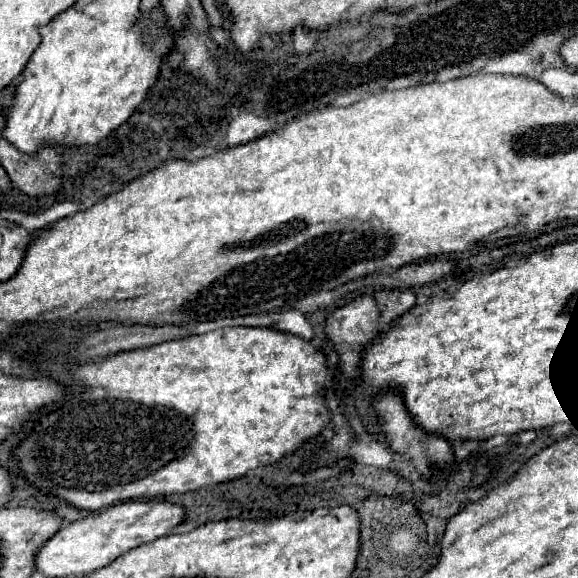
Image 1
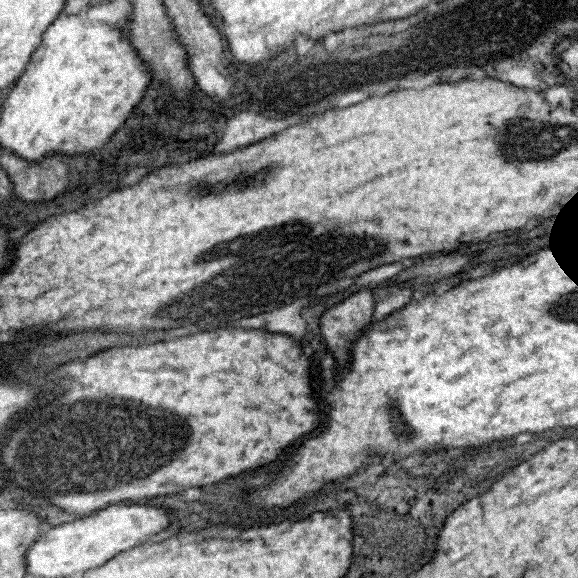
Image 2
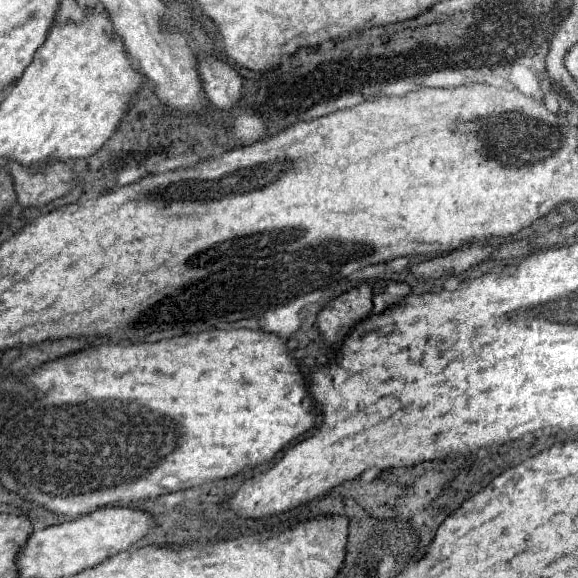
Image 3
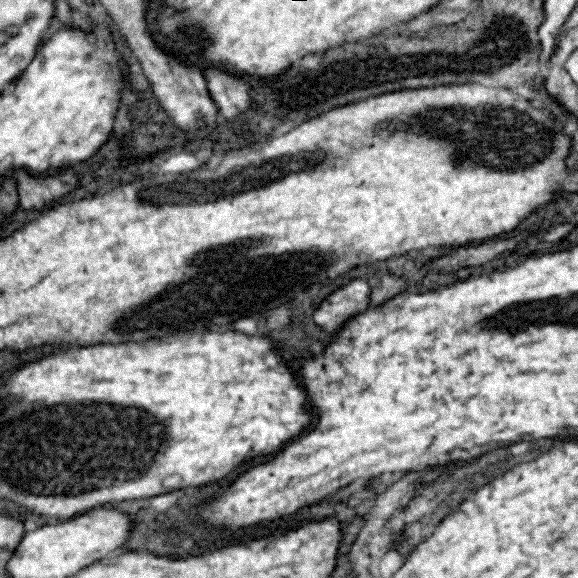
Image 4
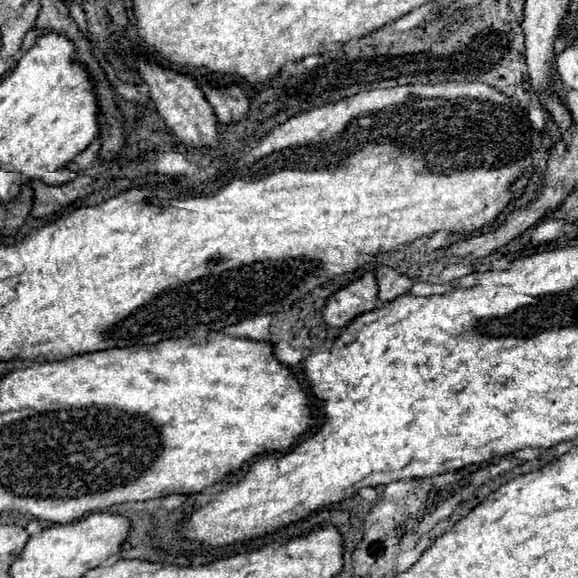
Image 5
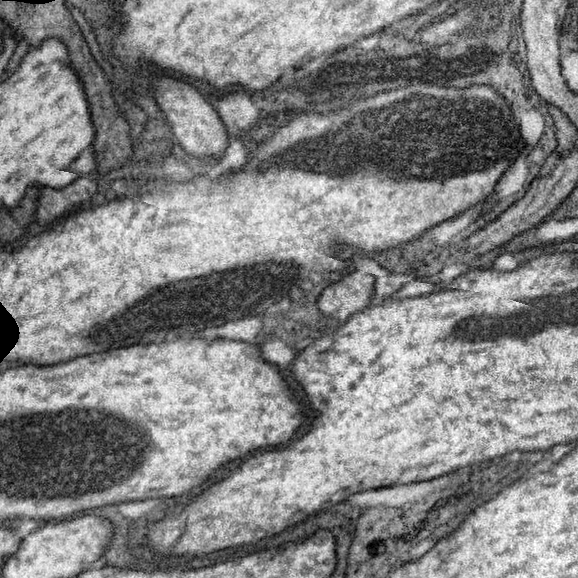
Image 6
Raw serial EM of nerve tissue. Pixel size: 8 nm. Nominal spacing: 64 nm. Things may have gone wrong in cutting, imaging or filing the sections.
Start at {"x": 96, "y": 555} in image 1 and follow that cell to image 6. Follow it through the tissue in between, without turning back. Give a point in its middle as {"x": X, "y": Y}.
{"x": 59, "y": 550}

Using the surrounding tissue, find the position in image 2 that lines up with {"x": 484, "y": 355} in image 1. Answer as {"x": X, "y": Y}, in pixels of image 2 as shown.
{"x": 484, "y": 355}

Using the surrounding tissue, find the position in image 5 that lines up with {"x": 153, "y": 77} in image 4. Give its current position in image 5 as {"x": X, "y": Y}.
{"x": 143, "y": 74}

